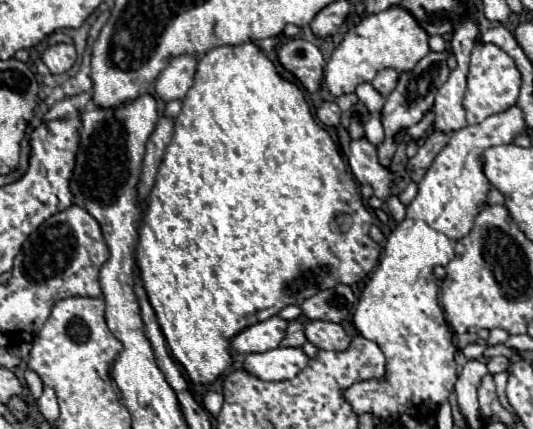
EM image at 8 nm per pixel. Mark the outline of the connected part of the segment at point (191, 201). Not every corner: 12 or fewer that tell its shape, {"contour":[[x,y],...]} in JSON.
{"contour":[[212,47],[136,263],[194,383],[378,263],[338,145]]}

